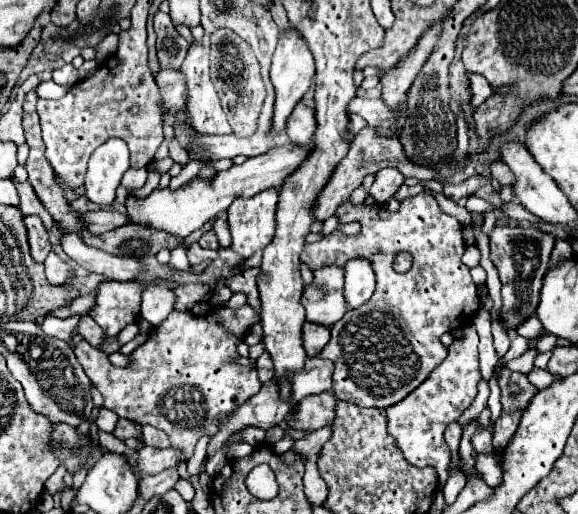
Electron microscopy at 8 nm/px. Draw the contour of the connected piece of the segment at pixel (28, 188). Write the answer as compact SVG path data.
M16 183L16 187L18 187L18 195L20 195L20 209L22 209L22 213L24 215L38 215L42 219L44 227L48 231L52 231L54 219L50 217L50 213L46 213L46 209L42 207L42 203L38 201L32 185L30 183Z

